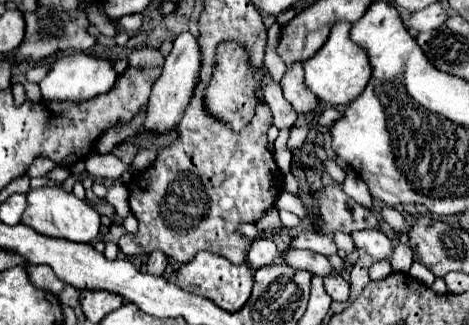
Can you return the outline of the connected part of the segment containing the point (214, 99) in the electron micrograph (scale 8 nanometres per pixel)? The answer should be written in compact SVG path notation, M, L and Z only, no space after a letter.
M230 42L222 44L218 48L218 64L216 64L214 76L210 80L210 86L204 92L206 108L210 108L210 112L214 112L216 118L228 122L238 132L254 116L256 92L260 88L260 80L262 80L262 74L258 74L258 70L250 70L248 56L240 46Z

